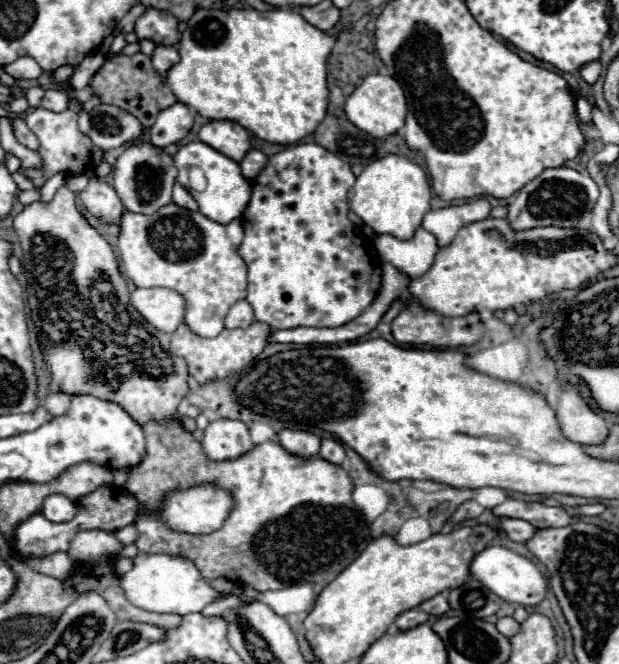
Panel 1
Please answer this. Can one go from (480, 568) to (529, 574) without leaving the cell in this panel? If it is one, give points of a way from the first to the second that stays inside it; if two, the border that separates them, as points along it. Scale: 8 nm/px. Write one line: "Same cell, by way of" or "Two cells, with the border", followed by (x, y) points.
Same cell, by way of (488, 565), (513, 581)

